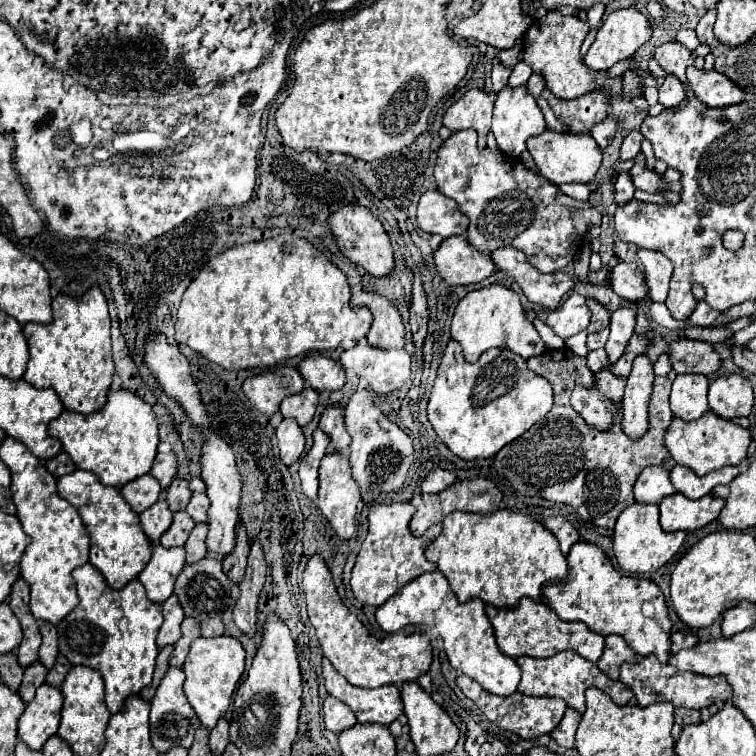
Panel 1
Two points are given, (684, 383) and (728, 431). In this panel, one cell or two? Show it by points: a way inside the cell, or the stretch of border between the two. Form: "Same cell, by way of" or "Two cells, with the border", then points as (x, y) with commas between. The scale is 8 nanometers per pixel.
Two cells, with the border (674, 415), (677, 416), (677, 418), (680, 418), (684, 421), (693, 421), (697, 418), (700, 418), (709, 409)

